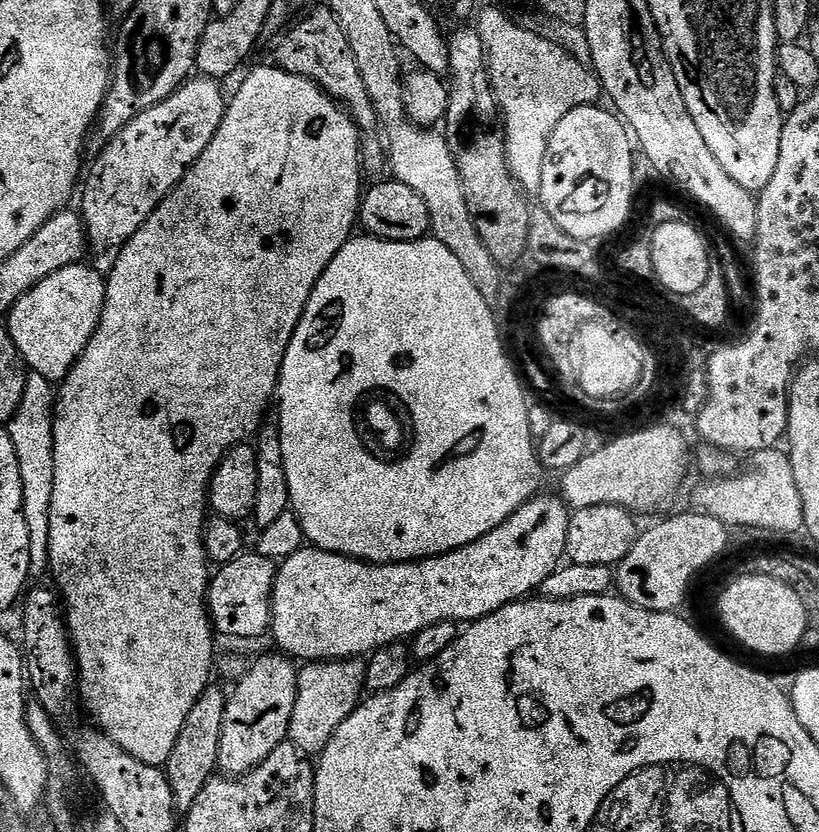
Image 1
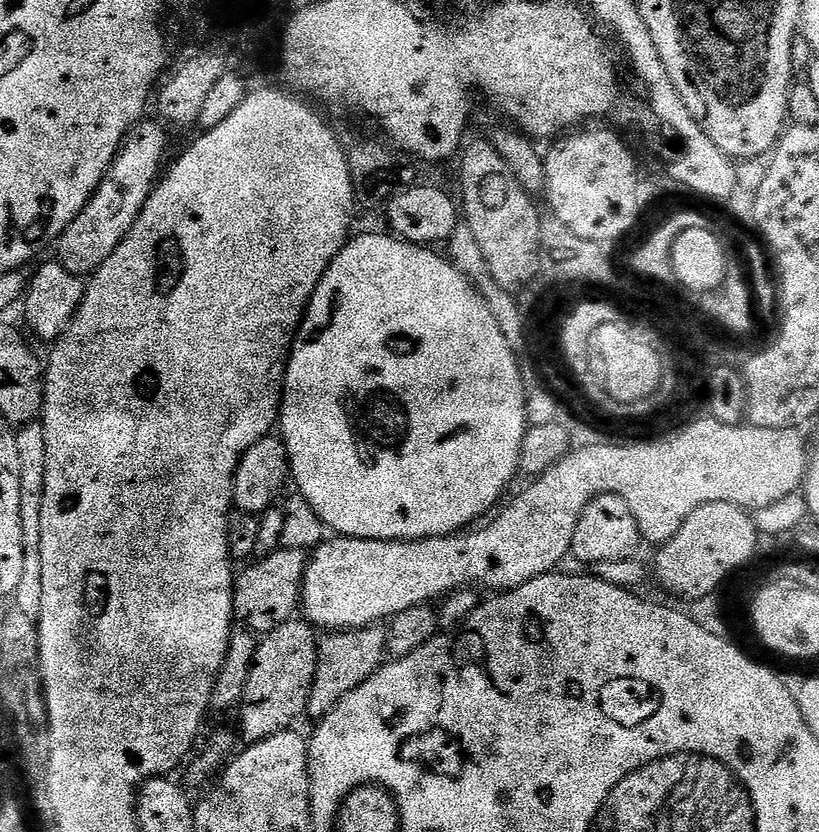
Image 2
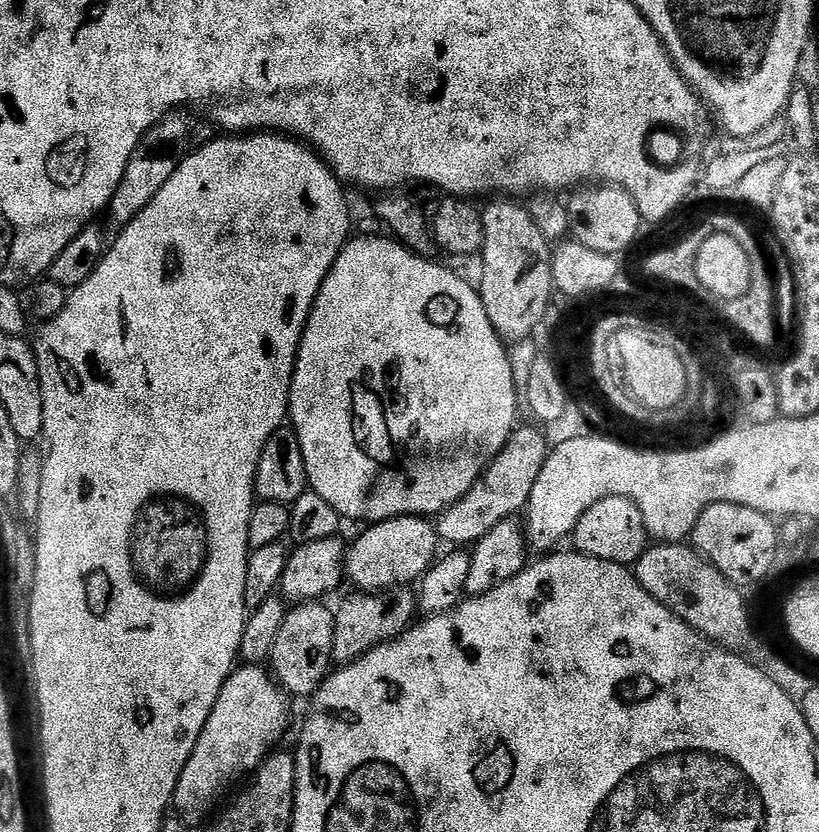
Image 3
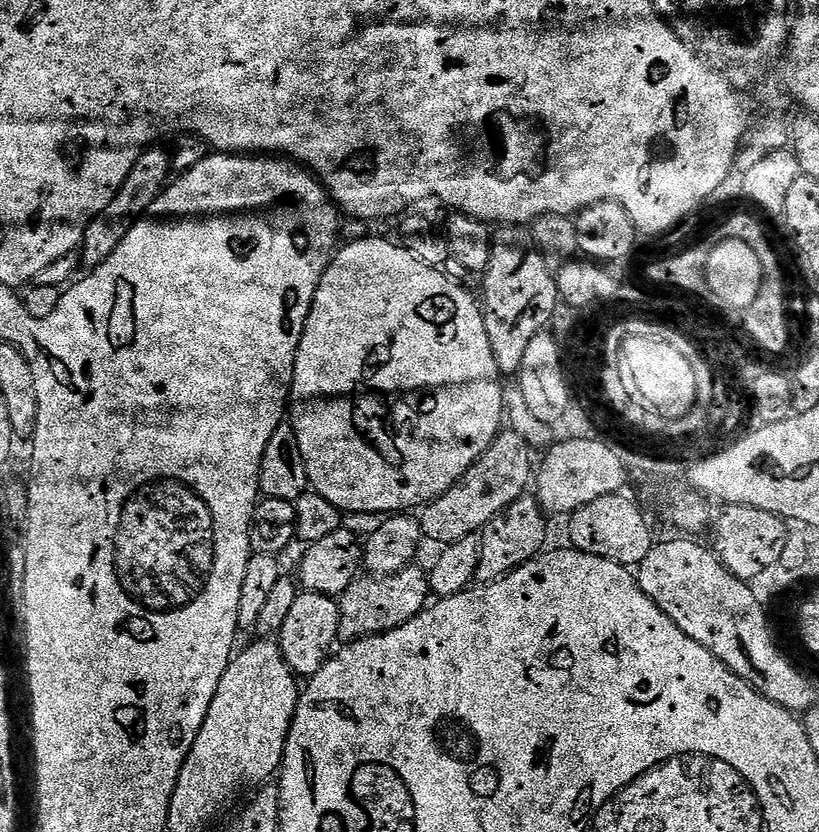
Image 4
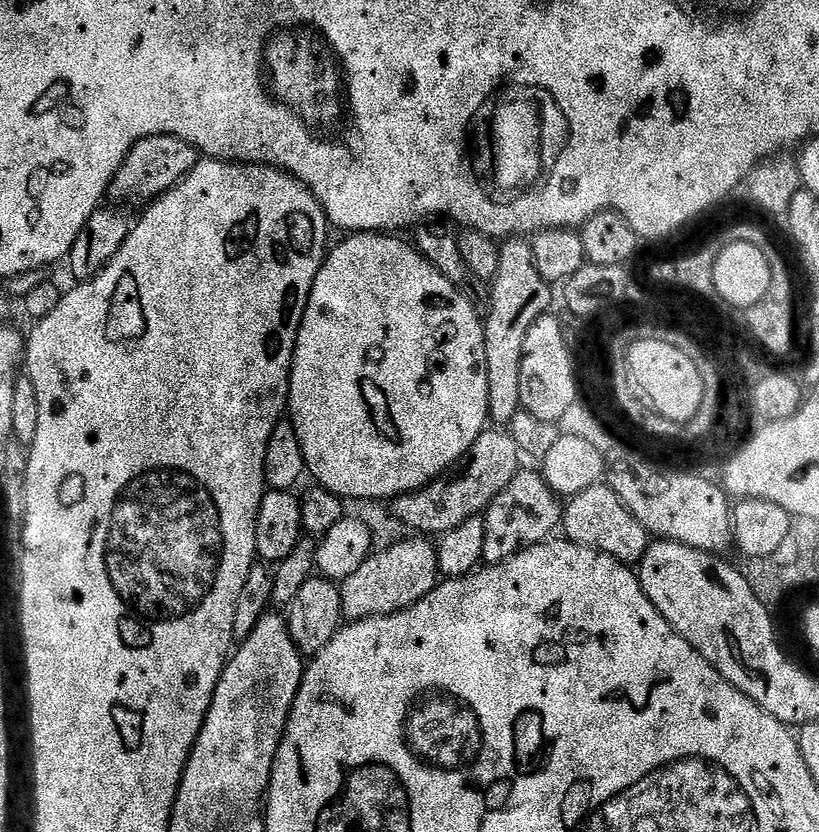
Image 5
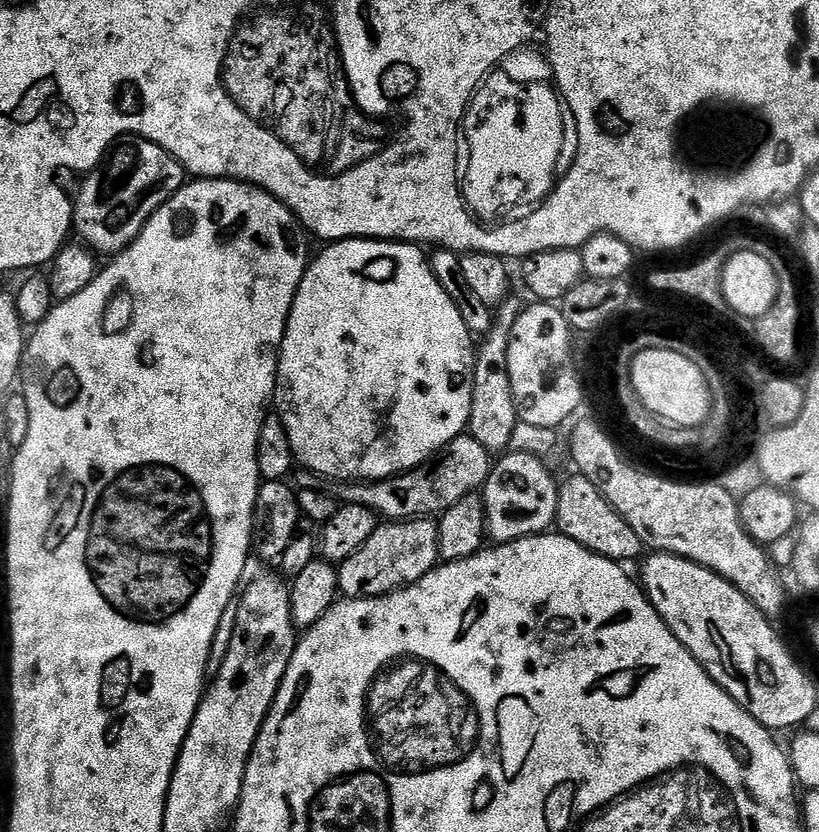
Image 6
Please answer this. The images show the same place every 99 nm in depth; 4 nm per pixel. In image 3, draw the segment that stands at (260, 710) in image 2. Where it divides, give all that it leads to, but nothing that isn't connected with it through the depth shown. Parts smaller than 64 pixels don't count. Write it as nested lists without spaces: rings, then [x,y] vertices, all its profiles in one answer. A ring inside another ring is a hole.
[[[300,602],[293,608],[287,613],[281,629],[278,630],[270,655],[270,668],[281,688],[293,697],[296,695],[308,698],[329,675],[328,663],[333,663],[334,660],[332,643],[336,617],[333,609],[328,609],[324,602]]]

